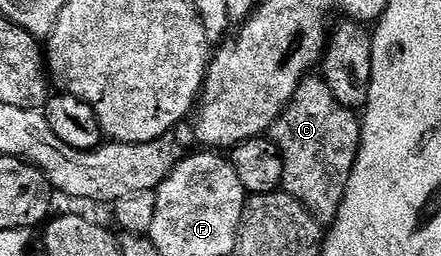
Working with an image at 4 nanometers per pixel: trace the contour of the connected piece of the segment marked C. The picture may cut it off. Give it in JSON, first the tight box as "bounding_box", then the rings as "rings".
{"bounding_box":[270,78,362,225],"rings":[[[306,78],[270,129],[271,139],[284,157],[283,191],[301,201],[321,225],[335,221],[344,201],[352,168],[360,152],[362,120],[338,102],[327,79]]]}

